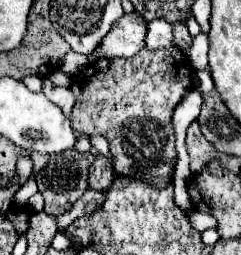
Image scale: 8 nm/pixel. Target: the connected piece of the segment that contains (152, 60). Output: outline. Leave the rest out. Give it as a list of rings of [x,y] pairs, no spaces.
[[[142,49],[132,59],[102,59],[92,65],[92,73],[86,67],[80,75],[72,77],[72,93],[76,95],[76,105],[72,109],[72,129],[84,135],[102,135],[110,145],[114,177],[132,177],[144,179],[152,187],[166,187],[172,183],[174,165],[176,165],[176,149],[174,149],[174,129],[172,129],[172,113],[176,105],[186,97],[196,83],[194,67],[190,59],[178,49],[160,49],[150,51]]]

